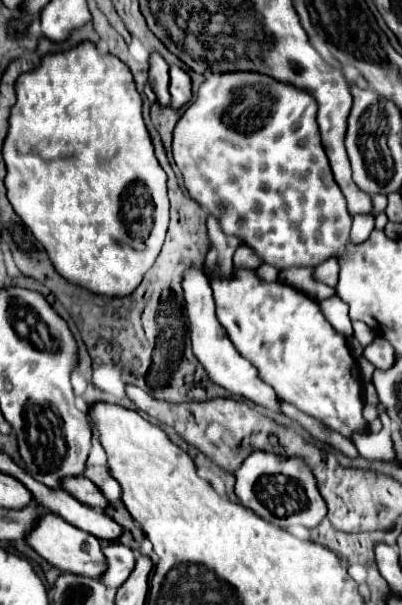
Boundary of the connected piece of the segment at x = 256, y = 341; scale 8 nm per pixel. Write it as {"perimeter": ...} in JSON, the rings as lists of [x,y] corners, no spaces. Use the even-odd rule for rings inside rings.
{"perimeter":[[[235,269],[235,277],[231,281],[215,279],[211,287],[219,323],[225,327],[235,349],[257,367],[261,379],[275,389],[279,399],[295,405],[299,411],[315,417],[343,437],[351,439],[355,433],[367,433],[367,421],[363,417],[359,363],[353,357],[347,339],[331,329],[331,325],[325,321],[315,299],[279,281],[265,283],[251,269]]]}

